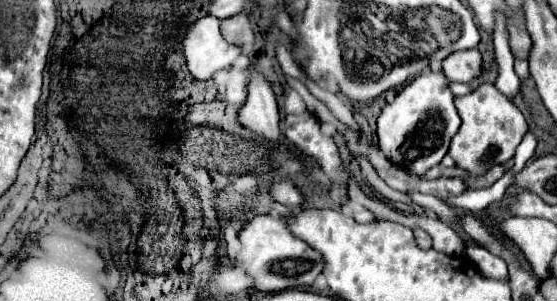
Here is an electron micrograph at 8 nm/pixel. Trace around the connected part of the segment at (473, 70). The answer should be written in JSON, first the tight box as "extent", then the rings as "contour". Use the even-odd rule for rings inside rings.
{"extent":[443,49,483,83],"contour":[[[479,49],[469,51],[455,51],[443,61],[443,71],[449,75],[449,81],[457,83],[471,83],[483,71],[483,59]]]}

